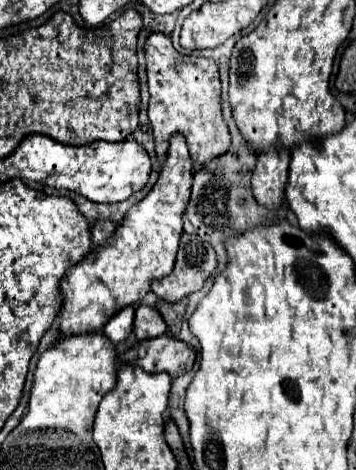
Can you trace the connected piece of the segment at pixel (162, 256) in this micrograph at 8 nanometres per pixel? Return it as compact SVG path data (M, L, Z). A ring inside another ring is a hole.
M174 135L170 137L164 167L152 191L128 209L122 223L102 247L94 247L64 275L64 305L58 315L60 331L64 335L100 331L114 313L128 305L136 307L150 291L152 279L162 279L172 271L182 235L182 215L192 191L192 177L194 165L186 139L182 135Z

